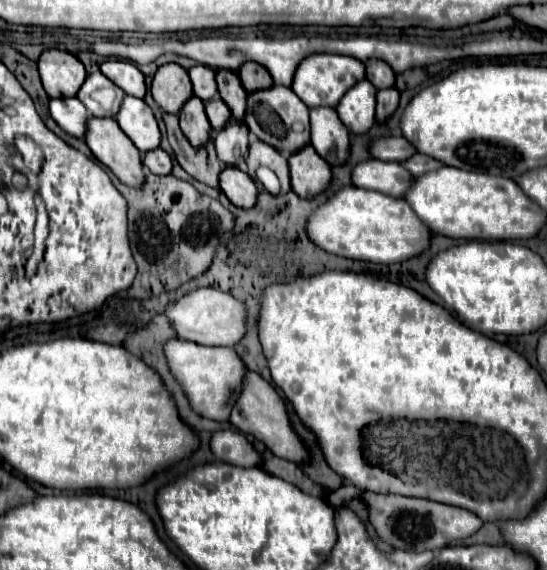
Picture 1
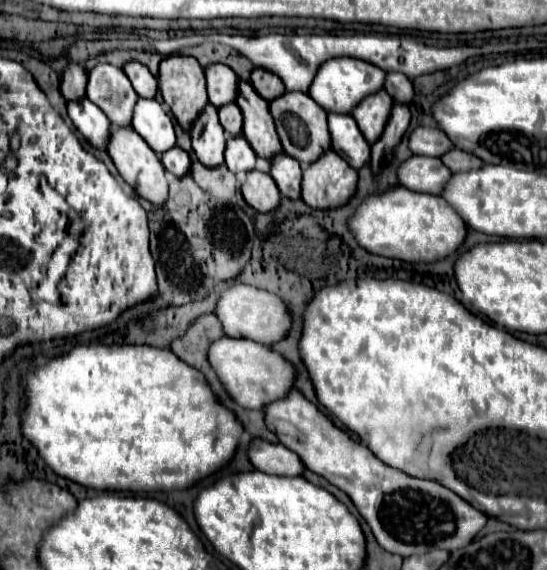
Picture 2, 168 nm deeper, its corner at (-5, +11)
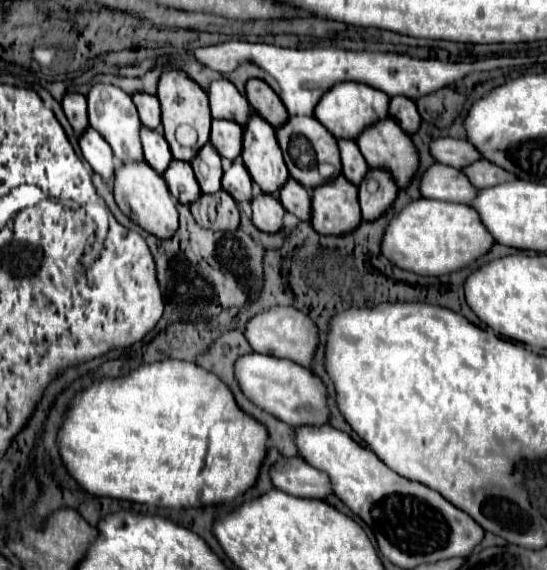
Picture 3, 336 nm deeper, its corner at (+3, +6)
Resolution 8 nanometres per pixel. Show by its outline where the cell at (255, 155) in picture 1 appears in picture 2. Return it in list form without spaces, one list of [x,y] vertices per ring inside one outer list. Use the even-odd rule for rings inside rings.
[[[279,155],[275,161],[271,161],[269,165],[269,175],[275,179],[279,191],[289,197],[289,199],[299,199],[301,193],[301,167],[299,161],[295,161],[289,155]]]

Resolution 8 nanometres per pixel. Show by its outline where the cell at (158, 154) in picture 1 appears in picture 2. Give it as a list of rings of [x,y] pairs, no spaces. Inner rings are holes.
[[[173,147],[169,151],[163,153],[163,165],[169,173],[173,173],[175,177],[185,177],[191,169],[191,157],[187,151],[183,151],[181,147]]]

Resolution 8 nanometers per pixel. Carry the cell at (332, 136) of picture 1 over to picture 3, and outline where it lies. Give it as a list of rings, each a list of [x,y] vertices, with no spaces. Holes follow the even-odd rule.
[[[339,138],[339,152],[341,152],[341,164],[343,164],[343,176],[349,182],[355,182],[355,186],[361,182],[363,174],[367,172],[367,162],[363,158],[363,154],[359,152],[357,144],[353,140],[345,140]]]

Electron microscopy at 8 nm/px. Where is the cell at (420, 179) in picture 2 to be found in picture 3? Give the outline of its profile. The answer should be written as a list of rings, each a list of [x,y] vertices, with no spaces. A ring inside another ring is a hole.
[[[433,164],[423,172],[419,192],[427,198],[459,204],[469,204],[475,198],[475,188],[463,178],[463,172],[445,164]]]

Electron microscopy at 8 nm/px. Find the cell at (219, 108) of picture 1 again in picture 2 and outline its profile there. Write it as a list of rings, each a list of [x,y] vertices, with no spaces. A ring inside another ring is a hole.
[[[235,103],[231,105],[225,105],[219,109],[219,121],[223,125],[223,129],[233,135],[233,137],[239,137],[239,133],[243,131],[243,115],[241,111],[237,109]]]

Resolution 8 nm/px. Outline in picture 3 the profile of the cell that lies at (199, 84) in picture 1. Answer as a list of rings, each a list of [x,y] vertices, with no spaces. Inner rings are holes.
[[[221,78],[221,80],[211,82],[207,96],[209,96],[209,106],[211,106],[213,118],[235,120],[241,126],[247,124],[247,114],[251,114],[251,106],[249,106],[247,98],[241,96],[229,80]]]

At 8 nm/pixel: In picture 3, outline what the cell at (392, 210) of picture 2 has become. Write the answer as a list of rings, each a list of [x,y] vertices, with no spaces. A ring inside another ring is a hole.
[[[419,198],[409,202],[389,220],[381,238],[381,254],[397,268],[423,276],[441,276],[469,266],[481,254],[485,254],[493,242],[495,240],[491,234],[483,230],[475,210],[471,210],[467,204]]]

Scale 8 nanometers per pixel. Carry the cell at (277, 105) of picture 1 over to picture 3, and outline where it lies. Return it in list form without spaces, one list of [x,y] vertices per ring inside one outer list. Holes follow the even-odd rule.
[[[289,116],[287,122],[283,126],[279,126],[279,130],[277,130],[277,142],[279,142],[281,150],[283,150],[283,158],[285,158],[285,164],[289,168],[289,174],[299,184],[303,184],[307,190],[311,190],[311,186],[319,186],[319,182],[325,182],[325,178],[319,174],[319,168],[317,168],[319,162],[337,164],[337,168],[339,168],[337,140],[313,116]]]

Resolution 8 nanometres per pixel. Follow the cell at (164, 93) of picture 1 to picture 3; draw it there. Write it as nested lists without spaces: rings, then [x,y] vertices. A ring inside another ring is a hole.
[[[167,70],[161,74],[159,78],[159,84],[157,84],[157,98],[161,102],[161,124],[163,124],[163,134],[169,142],[169,148],[171,148],[171,154],[173,158],[177,160],[185,160],[189,162],[193,156],[195,156],[195,150],[199,150],[199,146],[207,144],[209,140],[209,132],[211,132],[211,114],[209,114],[209,102],[207,102],[207,94],[205,90],[195,82],[191,80],[185,72],[181,70]],[[181,124],[189,124],[197,130],[197,146],[195,148],[185,148],[181,146],[177,140],[175,140],[175,130],[177,126]]]

